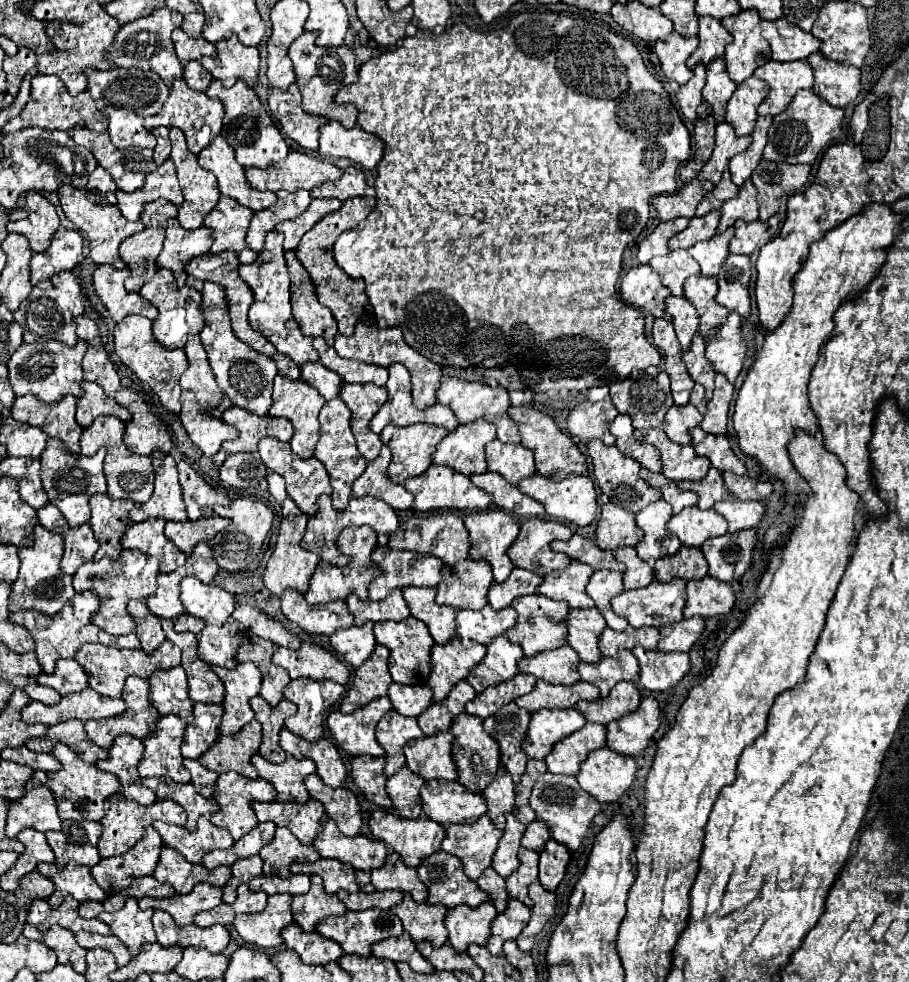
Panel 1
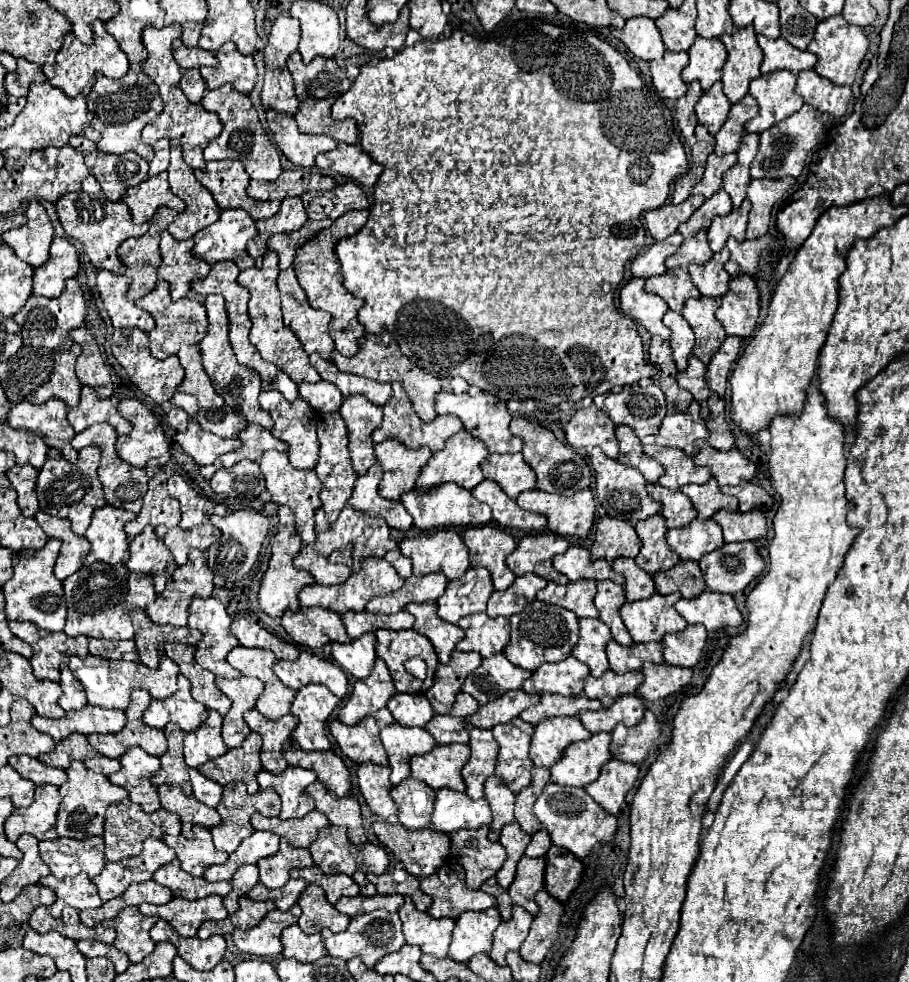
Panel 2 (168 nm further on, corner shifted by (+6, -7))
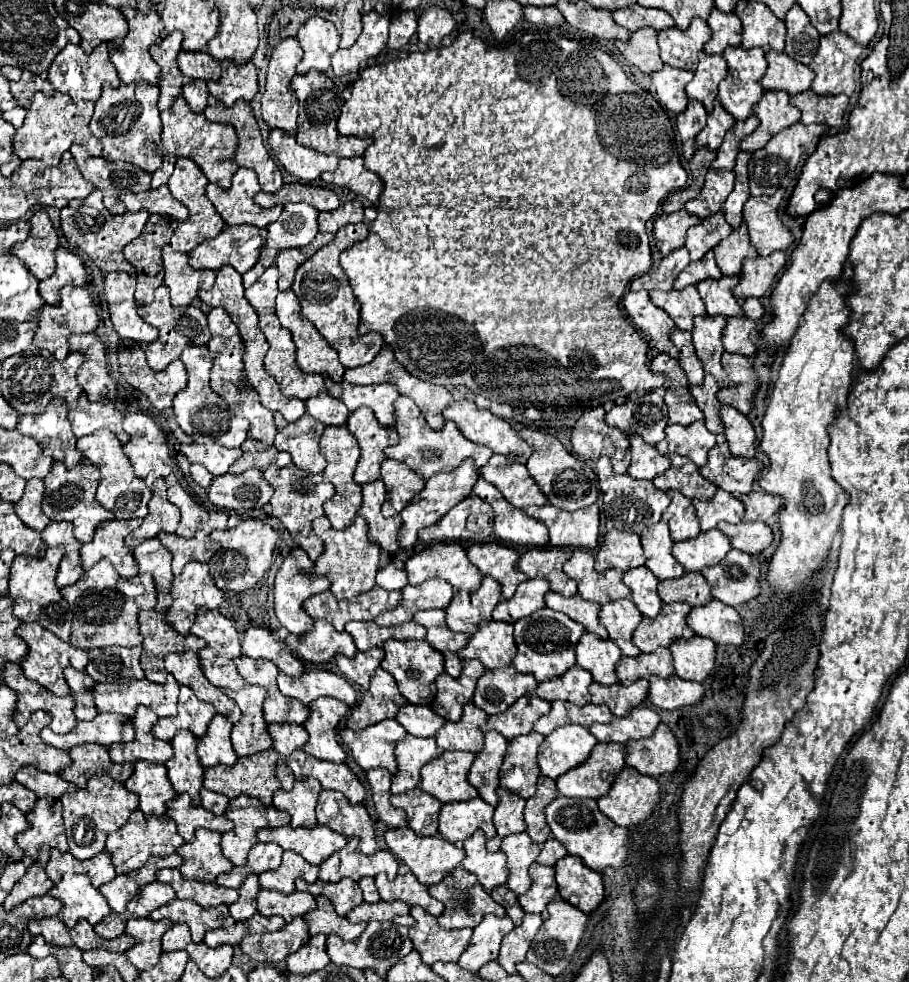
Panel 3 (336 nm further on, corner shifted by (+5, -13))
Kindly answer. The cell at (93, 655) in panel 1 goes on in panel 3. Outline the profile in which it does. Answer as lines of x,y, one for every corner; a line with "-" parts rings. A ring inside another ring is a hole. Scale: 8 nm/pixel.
173,675
167,677
167,683
151,683
149,679
125,681
125,683
95,683
93,697
97,711
119,713
133,717
139,705
153,709
159,717
169,717
177,713
179,683

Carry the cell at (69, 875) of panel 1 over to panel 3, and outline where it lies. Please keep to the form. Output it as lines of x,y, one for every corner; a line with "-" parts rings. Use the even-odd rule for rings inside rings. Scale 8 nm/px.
65,875
51,891
55,899
63,901
61,919
67,927
73,927
79,919
87,919
91,925
99,923
111,913
105,897
91,885
85,875

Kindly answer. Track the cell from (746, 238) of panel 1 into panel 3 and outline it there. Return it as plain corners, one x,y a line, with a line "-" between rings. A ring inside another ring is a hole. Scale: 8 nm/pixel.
773,251
767,257
755,257
755,259
745,259
741,267
741,277
739,285
733,289
733,295
737,299
745,297
763,297
779,271
785,267
785,253
783,251

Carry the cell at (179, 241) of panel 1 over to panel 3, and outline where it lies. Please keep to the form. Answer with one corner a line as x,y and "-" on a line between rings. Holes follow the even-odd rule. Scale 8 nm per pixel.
171,245
163,247
163,267
165,267
165,285
171,291
171,305
183,307
189,305
199,289
209,290
213,287
217,272
214,270
193,269
189,265
187,253
177,253

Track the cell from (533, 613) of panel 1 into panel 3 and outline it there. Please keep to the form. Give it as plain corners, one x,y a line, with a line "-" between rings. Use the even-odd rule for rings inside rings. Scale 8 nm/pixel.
543,607
529,617
523,617
515,623
515,643
517,655
513,657
513,667
521,673
533,673
537,681
545,681
547,677
557,677
575,665
575,647
585,627
569,619
565,613

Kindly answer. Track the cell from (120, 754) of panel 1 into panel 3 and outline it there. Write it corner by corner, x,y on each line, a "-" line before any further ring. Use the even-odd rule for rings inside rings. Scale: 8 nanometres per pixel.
137,761
133,775
123,785
139,795
139,809
147,819
165,815
165,803
177,797
177,793
169,785
165,765
151,761

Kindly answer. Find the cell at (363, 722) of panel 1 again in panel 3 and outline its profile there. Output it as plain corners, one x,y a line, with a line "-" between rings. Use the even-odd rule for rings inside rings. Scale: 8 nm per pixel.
383,719
377,725
371,725
361,731
341,731
345,747
349,749
351,757
359,763
361,769
367,771
373,767
383,767
389,773
397,771
393,745
405,735
407,731
395,719

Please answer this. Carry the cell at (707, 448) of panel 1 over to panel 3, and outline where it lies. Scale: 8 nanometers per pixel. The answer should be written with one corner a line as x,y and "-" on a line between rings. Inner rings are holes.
719,439
717,445
709,451
707,465
699,467
699,473
727,493
749,493
761,469
763,465
757,459
733,457
727,449
727,443

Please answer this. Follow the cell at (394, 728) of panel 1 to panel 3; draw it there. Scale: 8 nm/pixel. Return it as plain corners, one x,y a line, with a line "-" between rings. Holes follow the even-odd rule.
413,737
397,741
395,757
397,757
397,773
393,775
391,793
405,793
419,785
419,771
425,763
439,757
443,749
437,747
435,737

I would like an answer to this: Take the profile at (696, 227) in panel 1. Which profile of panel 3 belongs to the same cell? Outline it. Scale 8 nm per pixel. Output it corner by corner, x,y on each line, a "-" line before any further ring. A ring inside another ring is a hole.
709,251
703,259
699,259
699,261
691,261
689,265
687,265
687,269
683,269
679,275
677,275
677,279
675,279
675,283
673,283
673,287
675,289
683,289
683,287
687,287
687,285
697,285
697,281
701,281
701,279
717,279
717,277
721,277
721,271
719,271
719,267
717,267
717,263
715,263
715,259
713,259
713,251

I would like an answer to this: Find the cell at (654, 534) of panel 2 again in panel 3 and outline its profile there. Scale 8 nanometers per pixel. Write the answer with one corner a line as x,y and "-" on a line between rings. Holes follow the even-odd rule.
659,521
657,525
649,525
641,533
641,545
645,549
645,567
659,579
673,579
681,577
685,569
675,561
671,555
673,539
669,535
669,525
665,521

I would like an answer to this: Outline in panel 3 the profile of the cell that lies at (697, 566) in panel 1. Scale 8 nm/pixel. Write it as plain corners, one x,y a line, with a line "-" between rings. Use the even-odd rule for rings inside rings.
687,571
679,579
665,579
659,581
659,597
663,603
683,601
691,607
699,607
711,601
711,587
701,573

